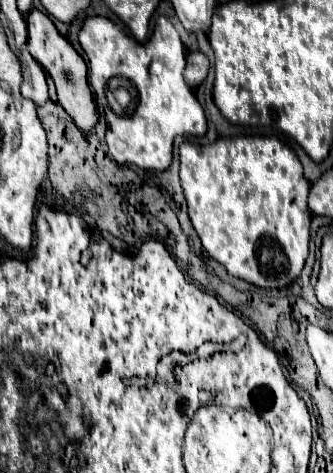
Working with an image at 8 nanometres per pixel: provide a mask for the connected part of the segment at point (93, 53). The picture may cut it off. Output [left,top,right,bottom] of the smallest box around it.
[79,17,207,171]

